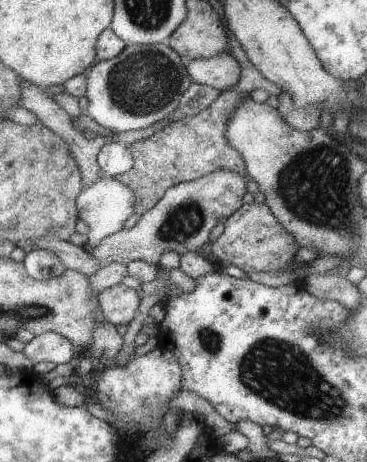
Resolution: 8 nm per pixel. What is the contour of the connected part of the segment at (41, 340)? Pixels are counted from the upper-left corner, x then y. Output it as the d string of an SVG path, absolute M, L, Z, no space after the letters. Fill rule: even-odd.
M52 331L35 335L25 344L23 352L34 365L38 362L51 362L55 365L70 362L80 353L68 338Z

